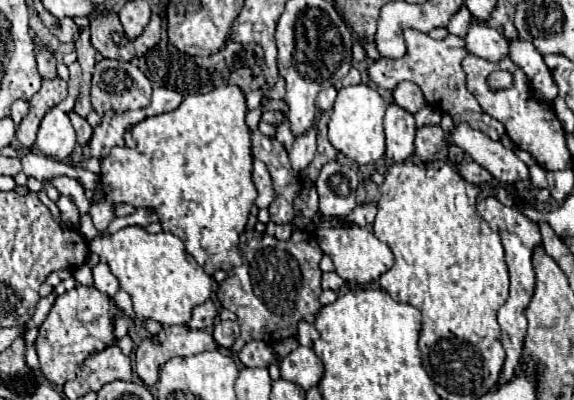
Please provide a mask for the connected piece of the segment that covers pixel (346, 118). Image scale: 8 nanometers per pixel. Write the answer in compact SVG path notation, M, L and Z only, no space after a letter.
M369 85L343 87L337 93L333 115L329 121L329 141L345 157L355 161L359 167L379 161L385 155L385 135L383 135L383 115L385 103L377 89Z

